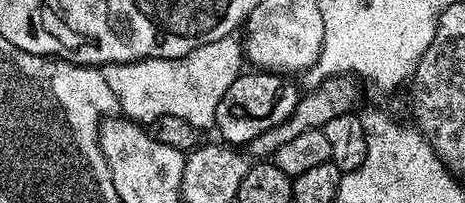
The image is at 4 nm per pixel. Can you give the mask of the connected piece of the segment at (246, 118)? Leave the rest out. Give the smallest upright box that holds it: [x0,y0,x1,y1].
[214,69,301,145]

